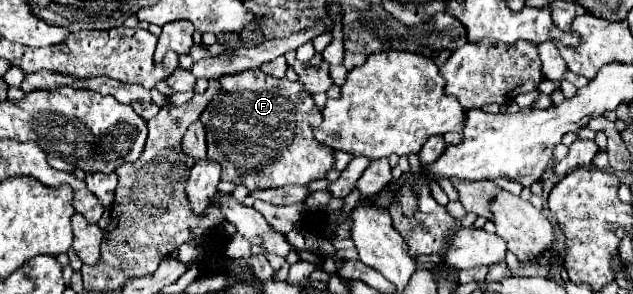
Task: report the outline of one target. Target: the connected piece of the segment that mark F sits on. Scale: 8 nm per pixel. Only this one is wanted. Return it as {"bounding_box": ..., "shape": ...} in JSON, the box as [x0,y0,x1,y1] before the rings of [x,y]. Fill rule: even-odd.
{"bounding_box":[198,68,334,192],"shape":[[[256,68],[236,76],[224,76],[218,84],[218,92],[212,96],[198,120],[206,128],[208,160],[220,164],[222,180],[244,184],[250,192],[254,192],[286,184],[306,186],[312,180],[324,178],[324,174],[334,168],[334,150],[320,146],[320,142],[312,138],[312,130],[320,126],[320,110],[300,82],[290,82],[288,78],[272,78]]]}

